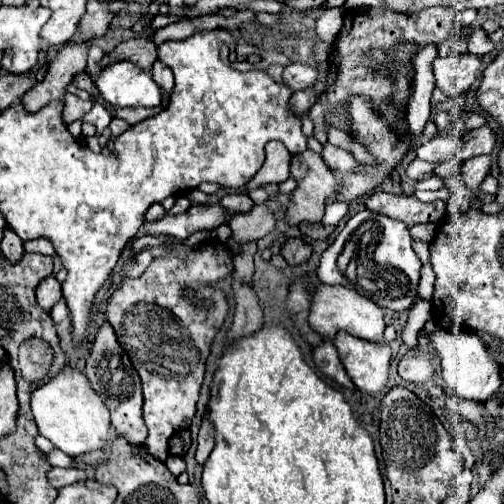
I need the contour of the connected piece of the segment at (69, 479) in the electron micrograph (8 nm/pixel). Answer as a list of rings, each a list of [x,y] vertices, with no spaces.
[[[50,468],[48,472],[48,482],[54,488],[62,488],[66,484],[74,484],[80,480],[86,480],[86,472],[80,468]]]

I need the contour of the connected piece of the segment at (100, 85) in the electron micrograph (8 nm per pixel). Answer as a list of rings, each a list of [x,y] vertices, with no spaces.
[[[128,60],[104,68],[94,78],[94,84],[102,98],[112,106],[154,108],[162,102],[160,88],[154,84],[150,74]]]

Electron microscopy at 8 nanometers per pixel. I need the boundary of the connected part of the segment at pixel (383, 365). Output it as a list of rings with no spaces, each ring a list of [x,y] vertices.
[[[338,332],[334,336],[334,346],[338,350],[340,362],[350,374],[358,390],[368,394],[378,394],[388,380],[390,370],[390,346],[370,340],[360,340],[348,332]]]

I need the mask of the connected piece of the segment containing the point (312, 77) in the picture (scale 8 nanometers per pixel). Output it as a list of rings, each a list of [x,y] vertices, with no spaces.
[[[288,64],[282,72],[282,80],[292,92],[310,88],[316,82],[316,78],[318,78],[318,68],[308,64]]]

